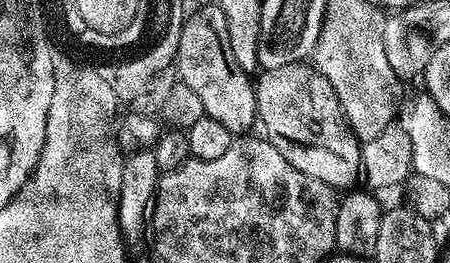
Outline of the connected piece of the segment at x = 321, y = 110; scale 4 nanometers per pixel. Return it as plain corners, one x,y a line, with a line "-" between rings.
297,61
288,67
262,69
254,81
257,124
266,140
304,175
328,183
336,191
350,191
363,172
362,148
341,107
332,84
313,64

